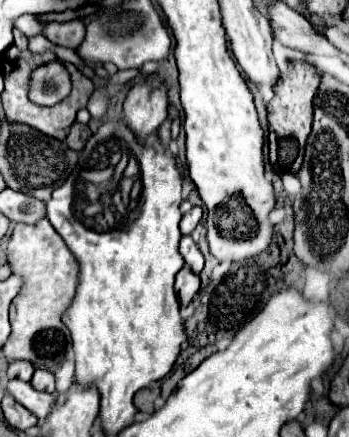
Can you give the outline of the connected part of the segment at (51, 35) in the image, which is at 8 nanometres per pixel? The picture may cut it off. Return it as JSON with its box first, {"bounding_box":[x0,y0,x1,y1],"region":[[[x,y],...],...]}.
{"bounding_box":[44,20,84,50],"region":[[[72,20],[66,24],[50,22],[44,30],[44,36],[48,40],[54,40],[54,44],[58,46],[70,46],[72,50],[76,50],[76,46],[84,40],[84,24],[82,20]]]}

